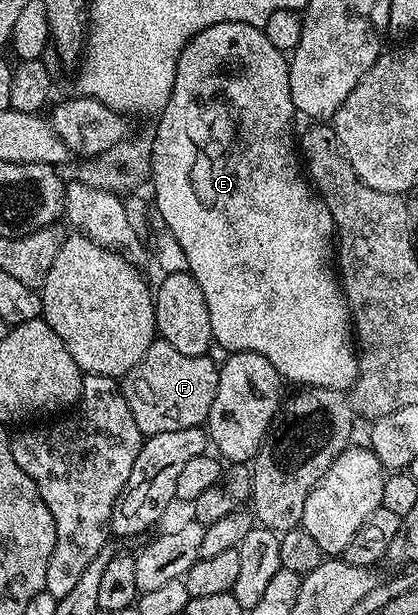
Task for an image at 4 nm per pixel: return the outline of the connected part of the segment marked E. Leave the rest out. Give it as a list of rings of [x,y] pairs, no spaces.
[[[220,22],[219,24],[211,24],[206,30],[200,30],[190,42],[183,48],[183,52],[179,56],[179,60],[175,64],[175,84],[171,92],[171,100],[167,100],[164,110],[161,111],[156,119],[157,131],[151,134],[153,144],[153,156],[151,159],[151,183],[153,182],[153,198],[157,201],[157,214],[162,218],[164,229],[169,231],[171,236],[175,236],[175,240],[179,240],[179,248],[183,248],[184,254],[187,255],[187,264],[189,265],[188,274],[199,284],[199,288],[203,288],[203,300],[207,300],[207,313],[211,315],[211,332],[213,333],[213,341],[219,347],[222,346],[225,352],[255,352],[259,356],[266,358],[273,365],[277,373],[281,375],[286,383],[297,382],[298,387],[302,386],[318,386],[319,388],[331,388],[348,392],[352,390],[355,380],[357,379],[357,354],[355,353],[355,331],[351,325],[351,315],[349,306],[345,303],[345,295],[342,291],[339,281],[339,274],[333,265],[335,262],[335,238],[333,228],[333,217],[331,212],[321,201],[320,197],[315,196],[311,189],[310,183],[307,181],[306,175],[303,173],[302,163],[299,161],[299,146],[295,141],[295,130],[293,134],[293,118],[295,119],[295,111],[293,101],[291,100],[291,80],[289,79],[289,63],[286,55],[279,49],[275,48],[275,44],[271,44],[271,40],[267,40],[264,29],[251,24],[243,24],[242,22]]]

